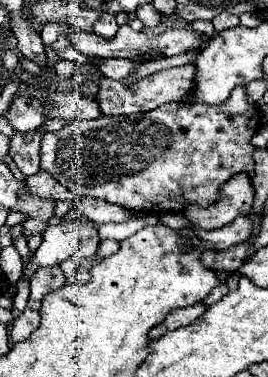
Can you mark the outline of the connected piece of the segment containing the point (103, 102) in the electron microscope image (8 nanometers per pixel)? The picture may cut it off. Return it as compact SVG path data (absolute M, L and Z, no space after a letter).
M187 63L181 67L153 73L131 87L127 87L121 81L103 77L99 83L99 95L97 95L99 107L105 115L133 115L133 113L147 113L165 103L183 103L189 97L189 93L193 93L193 73L195 73L193 63Z

